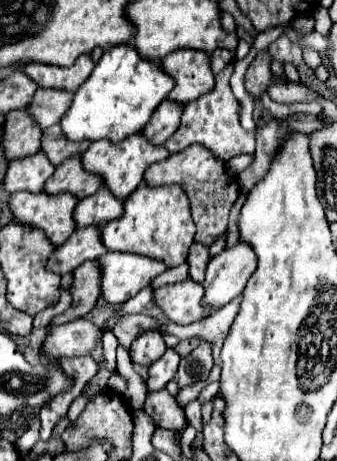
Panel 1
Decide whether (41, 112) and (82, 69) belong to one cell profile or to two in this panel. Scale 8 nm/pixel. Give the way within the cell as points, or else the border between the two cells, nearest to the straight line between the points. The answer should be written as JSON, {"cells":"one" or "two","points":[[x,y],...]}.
{"cells":"two","points":[[37,88],[47,90],[59,89],[61,90],[61,92],[70,92],[73,94]]}

